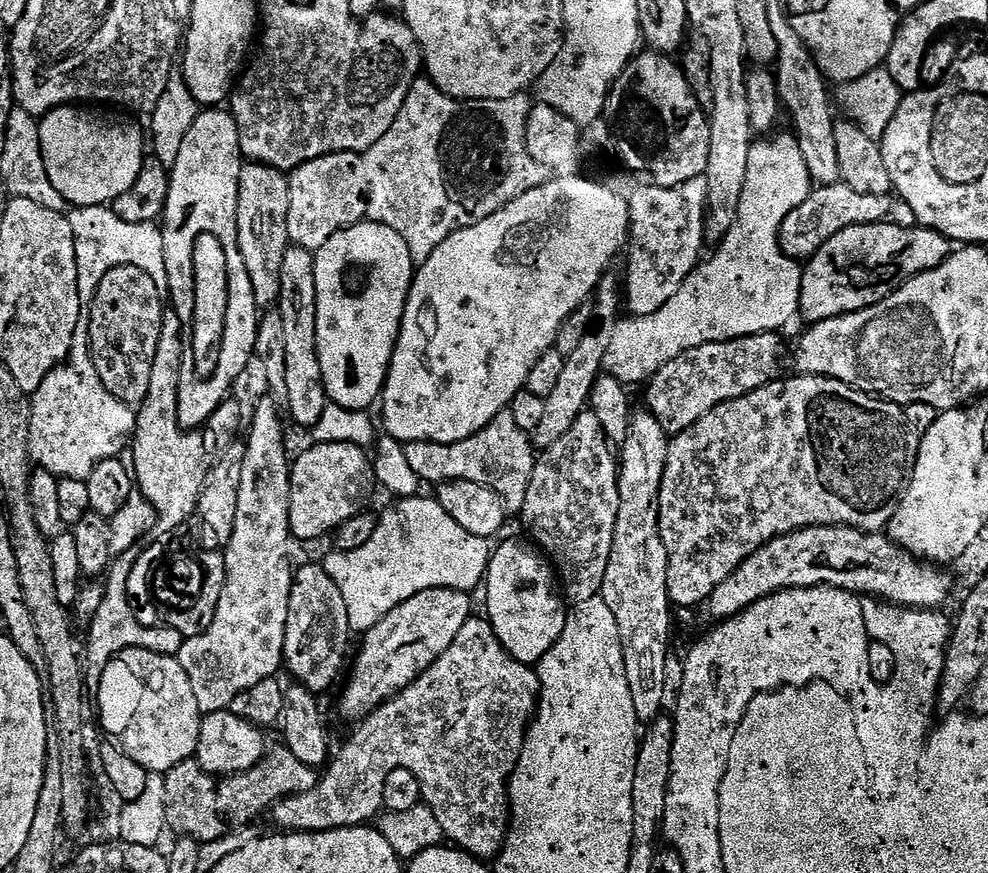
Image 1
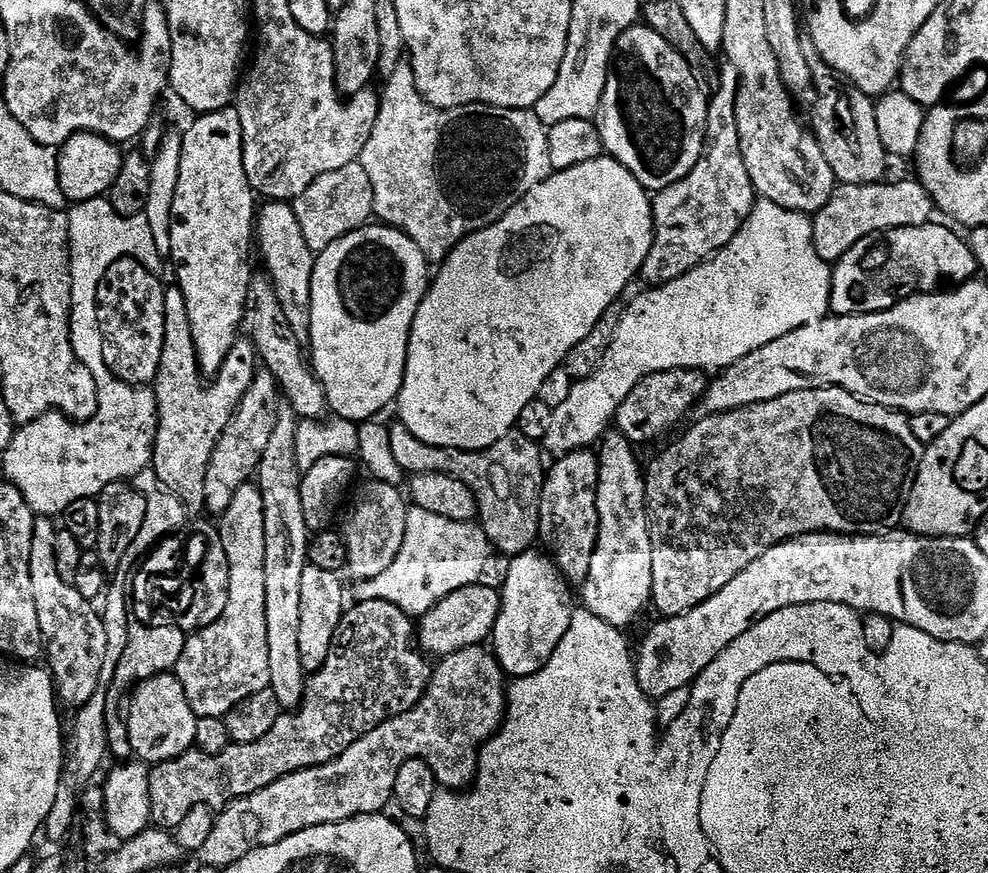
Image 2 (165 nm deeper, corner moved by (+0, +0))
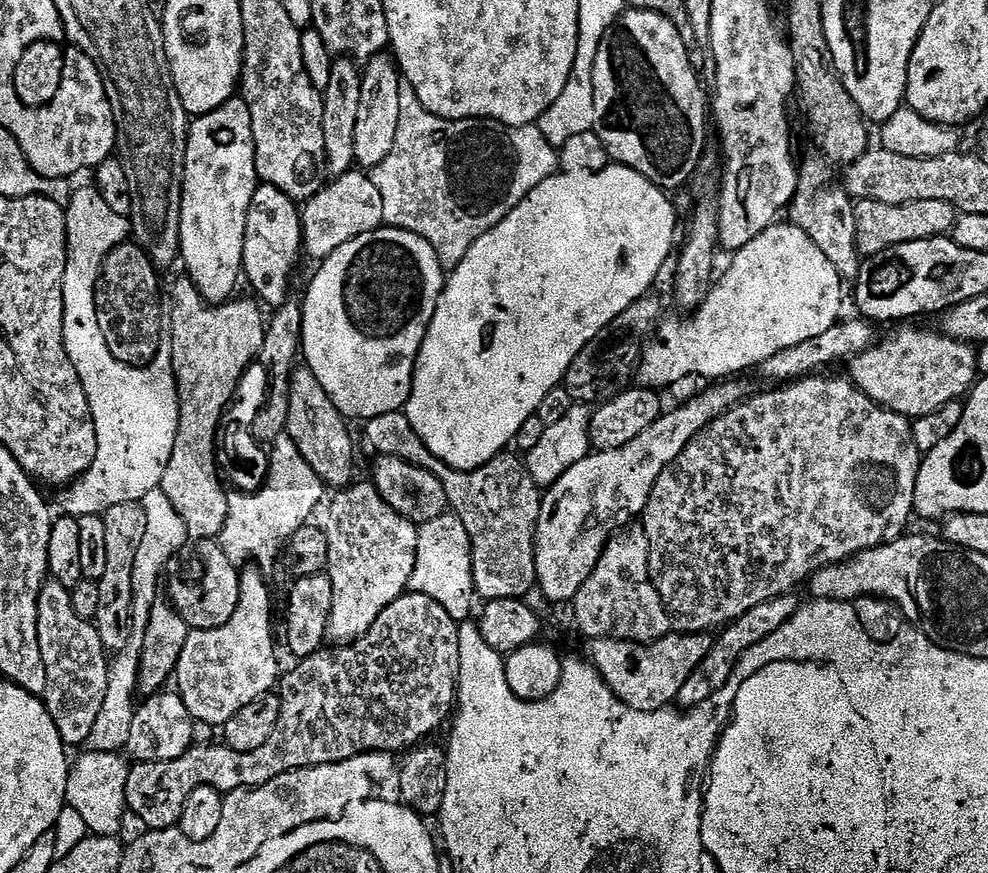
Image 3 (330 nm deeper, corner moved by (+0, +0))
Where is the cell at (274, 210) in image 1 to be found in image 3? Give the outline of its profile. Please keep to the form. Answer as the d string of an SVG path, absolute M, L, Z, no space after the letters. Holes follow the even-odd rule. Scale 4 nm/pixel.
M306 366L292 369L289 380L289 418L287 431L302 458L310 462L314 474L332 490L347 488L353 483L352 476L352 436L348 433L349 421L330 402L330 394L322 390L322 382Z

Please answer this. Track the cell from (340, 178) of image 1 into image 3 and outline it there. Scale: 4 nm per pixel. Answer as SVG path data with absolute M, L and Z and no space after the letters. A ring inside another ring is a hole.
M360 170L347 172L325 183L306 201L300 214L300 224L304 227L303 251L307 255L309 252L313 261L325 260L338 250L338 246L346 246L346 242L358 238L358 234L372 232L384 224L382 194L378 194L378 186L374 186L371 175Z

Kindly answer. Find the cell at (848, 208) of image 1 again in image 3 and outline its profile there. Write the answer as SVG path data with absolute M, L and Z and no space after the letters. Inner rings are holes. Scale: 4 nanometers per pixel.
M861 200L856 204L856 246L861 257L867 258L876 256L887 248L893 248L895 244L945 235L956 223L957 215L952 204L941 201L918 200L909 204L887 204Z

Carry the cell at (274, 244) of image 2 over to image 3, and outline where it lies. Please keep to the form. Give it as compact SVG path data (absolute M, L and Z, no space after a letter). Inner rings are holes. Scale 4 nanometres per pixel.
M260 182L256 185L246 214L243 275L265 305L279 306L289 299L288 287L292 284L292 271L302 257L304 227L300 224L301 209L297 201L282 190Z

